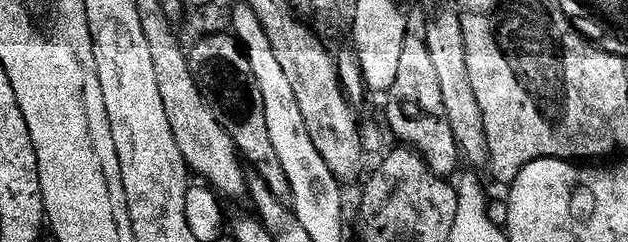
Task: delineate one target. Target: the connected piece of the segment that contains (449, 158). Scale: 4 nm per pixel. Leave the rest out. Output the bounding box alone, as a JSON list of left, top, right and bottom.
[384,69,460,176]

